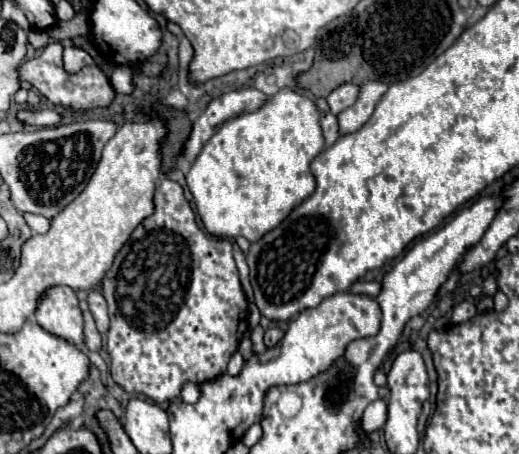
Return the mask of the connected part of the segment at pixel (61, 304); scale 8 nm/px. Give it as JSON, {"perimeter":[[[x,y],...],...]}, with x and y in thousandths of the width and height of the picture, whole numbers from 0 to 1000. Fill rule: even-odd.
{"perimeter":[[[108,628],[89,637],[66,694],[92,733],[112,738],[143,760],[158,756],[158,685],[139,632]]]}

